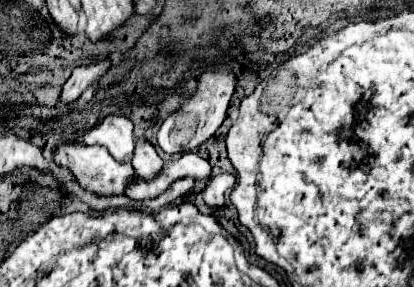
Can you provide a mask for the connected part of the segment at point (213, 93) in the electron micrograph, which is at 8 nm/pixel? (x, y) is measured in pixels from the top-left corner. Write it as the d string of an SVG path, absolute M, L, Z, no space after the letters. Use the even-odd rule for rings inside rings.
M212 69L208 73L198 75L198 87L192 93L192 97L188 97L178 111L170 113L164 119L164 123L158 131L160 149L164 153L176 155L176 153L182 153L182 151L196 149L200 143L210 139L216 133L216 129L222 125L222 121L226 119L226 109L228 109L232 93L236 89L236 81L238 79L230 69L220 69L220 71Z

